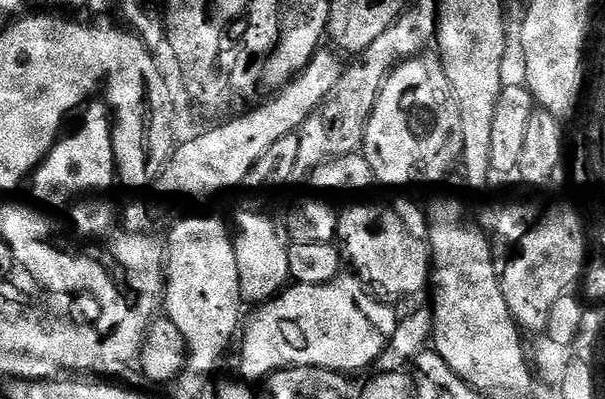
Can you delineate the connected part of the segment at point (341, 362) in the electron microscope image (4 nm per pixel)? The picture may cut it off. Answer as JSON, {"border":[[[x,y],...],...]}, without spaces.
{"border":[[[339,275],[323,285],[291,284],[271,301],[257,306],[251,317],[249,314],[240,337],[241,380],[262,383],[271,373],[293,365],[333,369],[347,375],[353,374],[353,369],[373,366],[398,326],[400,317],[394,314],[394,308],[375,297],[353,275]]]}

